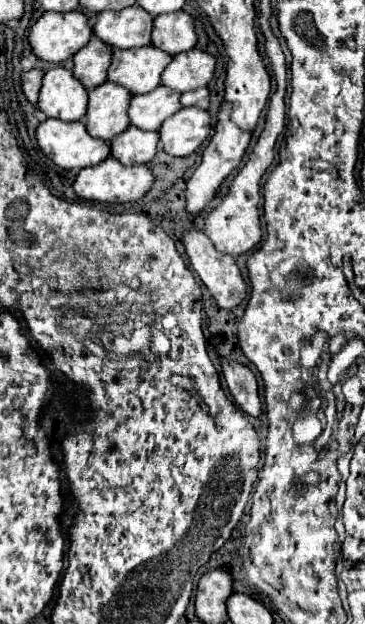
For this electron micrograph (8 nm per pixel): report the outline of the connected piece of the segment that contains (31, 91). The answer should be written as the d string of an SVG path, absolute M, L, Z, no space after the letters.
M31 69L27 73L23 73L21 83L23 83L23 93L27 95L27 99L35 105L39 99L39 89L41 89L41 81L43 81L45 71L41 69Z

